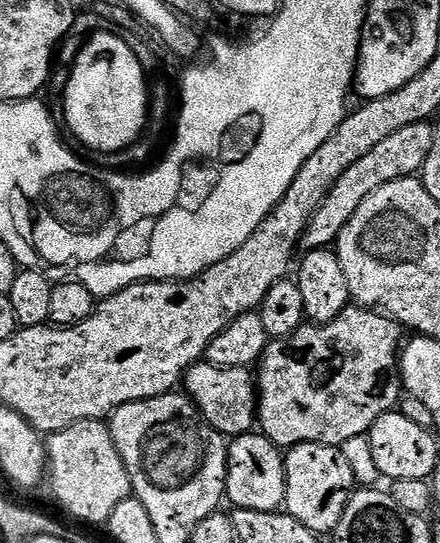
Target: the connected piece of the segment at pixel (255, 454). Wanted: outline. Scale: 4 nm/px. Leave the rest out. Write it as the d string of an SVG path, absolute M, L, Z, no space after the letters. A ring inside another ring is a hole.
M260 431L232 438L227 445L229 466L225 496L230 506L251 511L278 512L285 504L285 459L282 450Z

